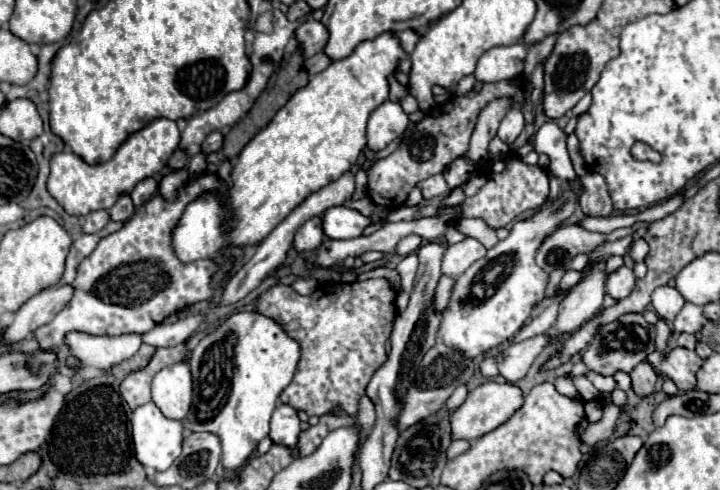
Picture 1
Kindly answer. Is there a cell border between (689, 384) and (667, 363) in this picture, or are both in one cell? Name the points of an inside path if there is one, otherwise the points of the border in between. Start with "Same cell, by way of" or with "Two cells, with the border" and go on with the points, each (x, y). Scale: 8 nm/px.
Same cell, by way of (678, 375)

